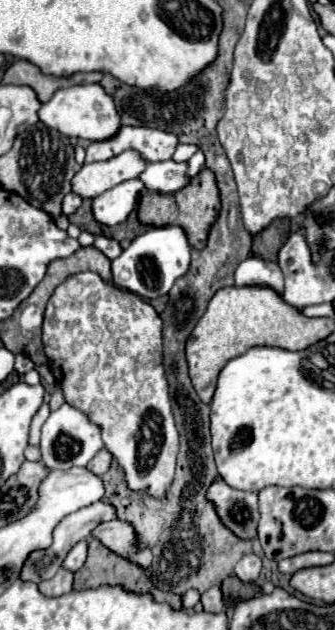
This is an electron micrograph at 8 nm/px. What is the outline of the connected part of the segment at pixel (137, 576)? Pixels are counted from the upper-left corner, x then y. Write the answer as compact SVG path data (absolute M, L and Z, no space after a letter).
M90 539L88 541L88 559L84 563L82 569L78 569L78 573L74 573L74 591L82 591L82 589L96 589L100 585L120 585L124 587L126 591L130 593L150 593L156 601L160 603L168 603L172 609L180 609L182 603L180 603L180 597L174 595L174 593L162 593L158 589L154 589L154 585L150 585L150 577L146 571L138 569L138 565L126 561L126 559L120 559L118 555L110 553L98 539Z

